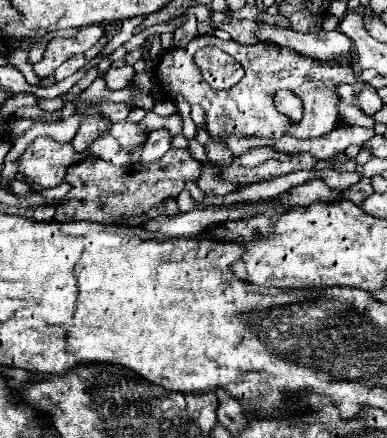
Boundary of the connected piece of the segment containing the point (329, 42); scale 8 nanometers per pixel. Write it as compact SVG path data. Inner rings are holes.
M259 24L257 36L261 42L273 42L285 48L291 48L303 56L311 56L317 60L337 60L345 58L353 50L351 38L343 32L317 32L317 34L299 34L289 28Z

